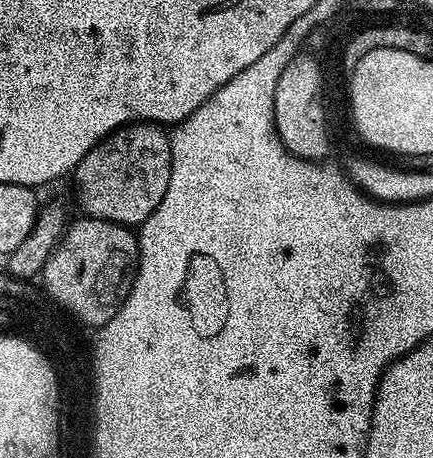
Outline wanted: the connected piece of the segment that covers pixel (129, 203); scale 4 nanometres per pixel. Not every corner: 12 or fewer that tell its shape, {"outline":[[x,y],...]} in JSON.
{"outline":[[126,124],[73,172],[86,216],[142,226],[165,197],[170,134]]}

